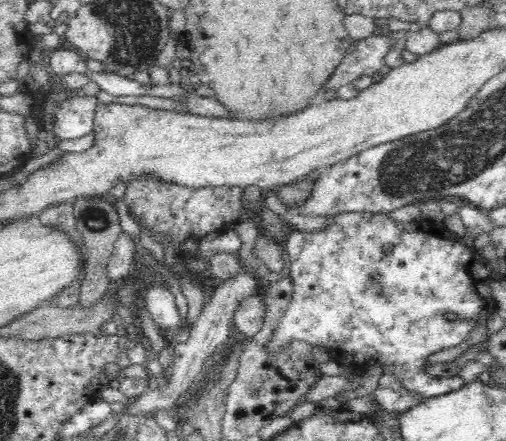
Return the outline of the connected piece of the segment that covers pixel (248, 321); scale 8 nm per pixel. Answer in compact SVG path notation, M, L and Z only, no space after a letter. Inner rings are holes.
M261 293L246 297L235 310L233 327L250 339L261 329L264 313L264 296Z

